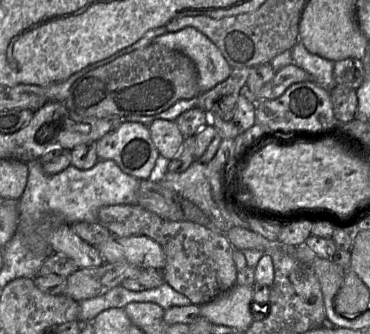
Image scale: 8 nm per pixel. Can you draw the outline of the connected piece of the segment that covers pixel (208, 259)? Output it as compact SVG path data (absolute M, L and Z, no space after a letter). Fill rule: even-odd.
M138 205L104 206L98 211L97 222L114 236L146 236L158 243L165 254L165 266L162 269L164 281L175 291L186 296L193 305L201 306L235 285L238 274L233 258L235 249L222 232L213 232L193 222L167 220Z

